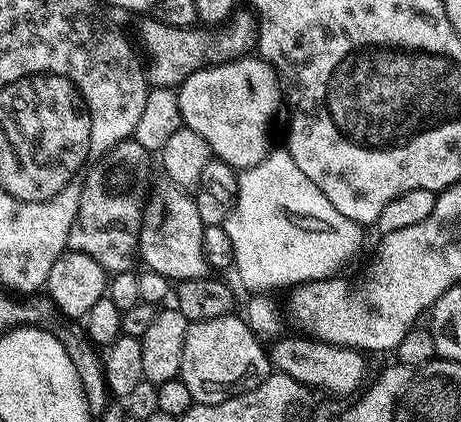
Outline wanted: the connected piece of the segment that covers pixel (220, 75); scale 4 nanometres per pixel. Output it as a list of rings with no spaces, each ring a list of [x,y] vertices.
[[[248,55],[235,61],[226,61],[223,65],[199,69],[178,86],[184,126],[197,131],[197,135],[201,135],[201,139],[205,139],[205,143],[211,148],[212,154],[236,171],[253,168],[257,163],[264,161],[273,148],[271,124],[283,105],[283,89],[279,86],[275,68],[272,62],[262,56]]]

